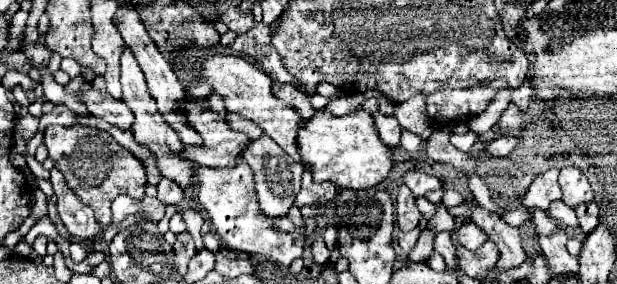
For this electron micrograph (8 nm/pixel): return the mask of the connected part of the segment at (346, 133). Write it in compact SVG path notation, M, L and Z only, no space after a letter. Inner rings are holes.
M326 109L316 111L312 119L298 127L296 145L306 171L312 173L314 181L332 181L344 189L368 189L380 183L392 169L392 155L388 147L378 139L374 119L366 111L348 113L336 117Z

